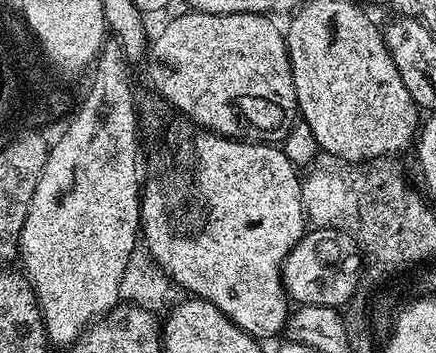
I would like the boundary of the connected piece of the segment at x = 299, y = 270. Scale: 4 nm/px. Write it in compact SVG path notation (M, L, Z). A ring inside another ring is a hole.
M313 228L291 248L281 265L281 283L297 306L323 304L344 307L357 292L362 274L362 256L348 234L338 230Z

